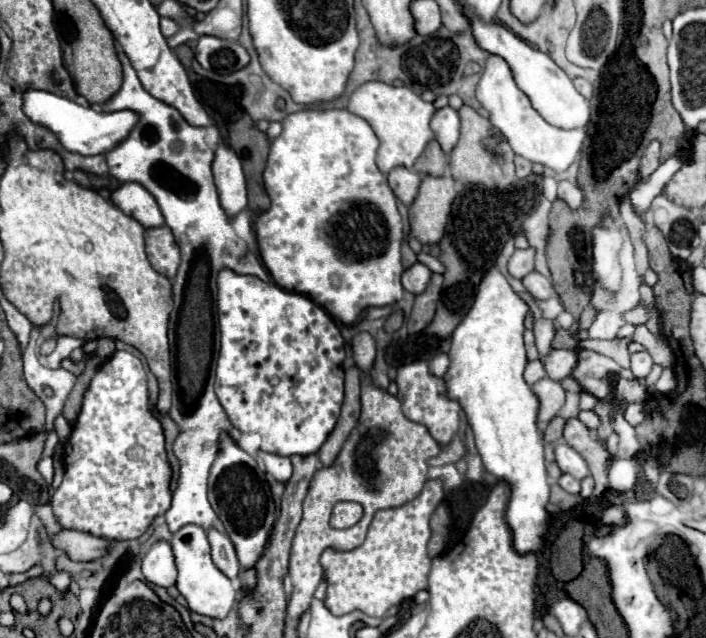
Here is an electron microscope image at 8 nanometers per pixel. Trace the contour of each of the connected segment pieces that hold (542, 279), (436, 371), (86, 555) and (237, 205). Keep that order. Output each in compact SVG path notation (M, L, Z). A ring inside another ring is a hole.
M531 272L529 276L525 276L525 278L523 278L523 284L525 284L525 288L527 288L537 300L547 300L547 298L553 298L553 296L555 296L551 278L547 278L547 276L539 274L539 272Z
M437 354L437 356L433 356L433 358L429 360L429 372L431 372L433 376L443 376L443 374L447 372L447 368L449 368L449 358L447 358L447 354Z
M61 530L59 534L53 534L49 542L53 548L63 550L75 562L99 560L109 548L109 542L97 536L89 536L87 532L73 532L73 530Z
M223 142L219 144L219 150L213 160L213 176L221 206L227 212L229 220L233 220L239 212L247 208L247 190L241 160Z

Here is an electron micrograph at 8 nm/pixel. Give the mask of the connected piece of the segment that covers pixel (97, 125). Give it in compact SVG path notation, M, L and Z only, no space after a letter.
M25 88L21 110L33 124L51 130L59 138L65 150L81 156L97 156L97 154L111 152L119 142L123 142L131 134L131 130L139 122L139 114L133 110L97 112L91 106L79 106L77 102L65 96L45 90L35 90L35 88Z

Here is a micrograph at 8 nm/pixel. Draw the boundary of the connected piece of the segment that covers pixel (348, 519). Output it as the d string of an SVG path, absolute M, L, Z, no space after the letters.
M337 502L331 514L333 528L349 528L359 522L359 504L357 502Z

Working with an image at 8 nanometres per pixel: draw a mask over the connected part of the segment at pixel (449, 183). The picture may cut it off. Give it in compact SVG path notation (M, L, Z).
M425 176L417 200L409 206L411 232L421 244L437 244L445 232L451 204L457 196L451 176Z

